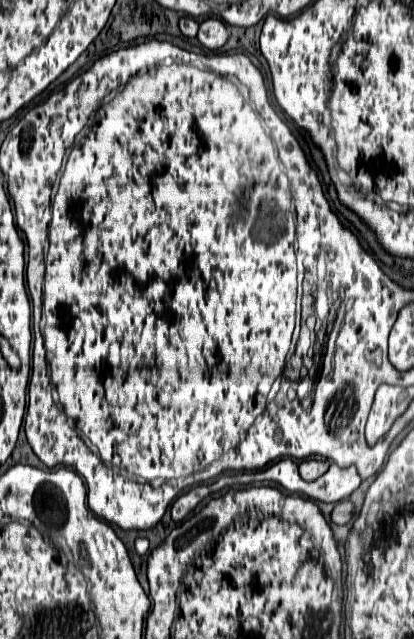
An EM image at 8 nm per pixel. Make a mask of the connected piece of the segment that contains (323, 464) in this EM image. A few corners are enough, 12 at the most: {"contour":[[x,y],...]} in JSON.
{"contour":[[303,460],[301,478],[317,480],[329,468],[329,460]]}

